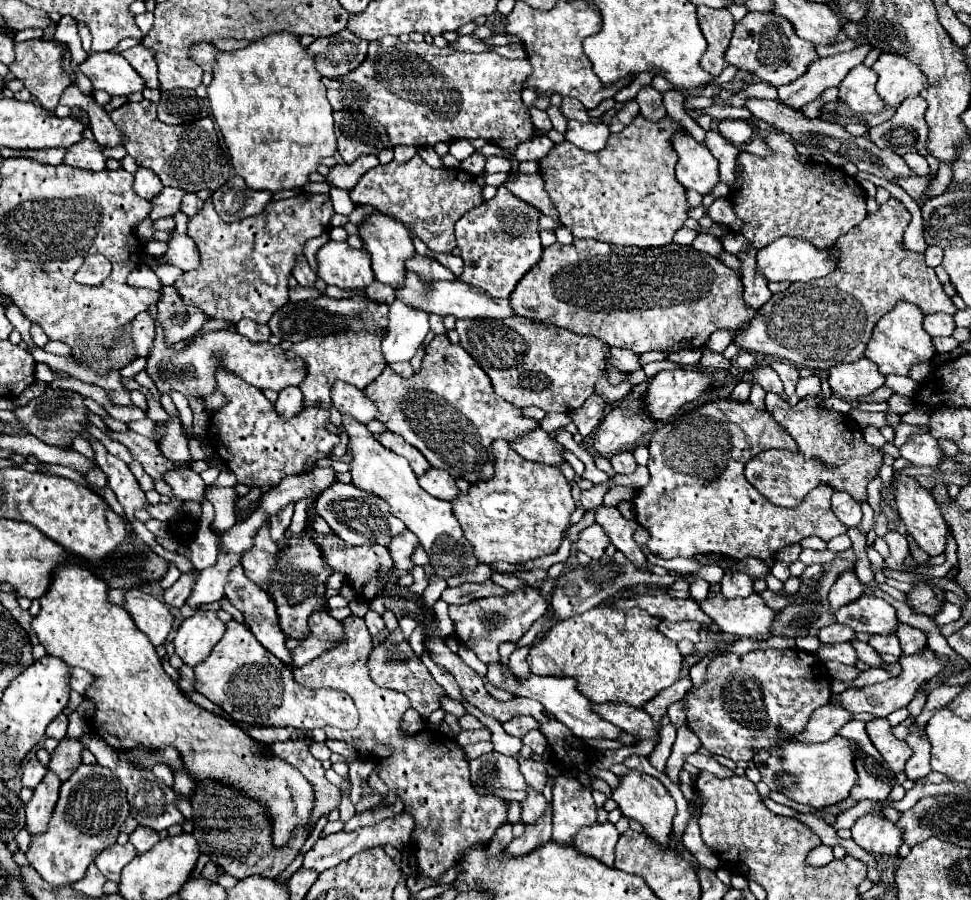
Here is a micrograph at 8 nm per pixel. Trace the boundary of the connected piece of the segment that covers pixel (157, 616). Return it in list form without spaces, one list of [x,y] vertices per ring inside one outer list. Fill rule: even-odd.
[[[129,590],[125,592],[125,606],[129,616],[135,620],[135,626],[149,636],[153,646],[161,646],[167,640],[167,634],[171,632],[173,614],[167,604],[157,600],[155,596],[141,592],[141,590]]]

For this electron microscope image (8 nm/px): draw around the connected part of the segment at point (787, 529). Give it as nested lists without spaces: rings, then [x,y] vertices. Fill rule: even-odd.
[[[717,398],[713,402],[707,402],[695,412],[679,422],[667,422],[663,428],[655,430],[651,434],[649,444],[649,474],[651,480],[647,486],[639,488],[633,504],[635,512],[641,524],[641,516],[645,516],[643,528],[649,530],[649,548],[659,558],[693,558],[697,554],[721,554],[733,560],[743,558],[761,558],[767,560],[775,552],[783,550],[789,544],[801,542],[807,536],[817,536],[823,542],[829,542],[831,538],[845,534],[847,528],[841,526],[837,516],[831,510],[831,494],[833,490],[829,486],[817,486],[813,488],[799,506],[795,508],[783,508],[769,502],[761,492],[753,488],[753,484],[745,478],[745,464],[755,458],[763,450],[771,448],[791,448],[797,450],[795,440],[775,422],[775,418],[767,410],[757,410],[749,400],[739,402],[733,398]]]

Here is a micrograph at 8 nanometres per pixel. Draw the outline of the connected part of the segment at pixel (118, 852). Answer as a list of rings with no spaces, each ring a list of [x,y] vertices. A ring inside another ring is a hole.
[[[127,842],[125,846],[121,844],[113,844],[111,848],[105,848],[97,860],[95,860],[95,866],[103,872],[105,878],[113,880],[113,882],[119,882],[119,874],[123,870],[125,864],[129,864],[133,858],[137,856],[135,848],[131,842]]]

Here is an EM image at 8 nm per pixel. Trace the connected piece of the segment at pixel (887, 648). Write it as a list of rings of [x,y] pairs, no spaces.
[[[871,636],[869,644],[877,650],[877,652],[889,652],[889,654],[895,654],[897,658],[901,656],[901,644],[897,640],[897,636]]]

